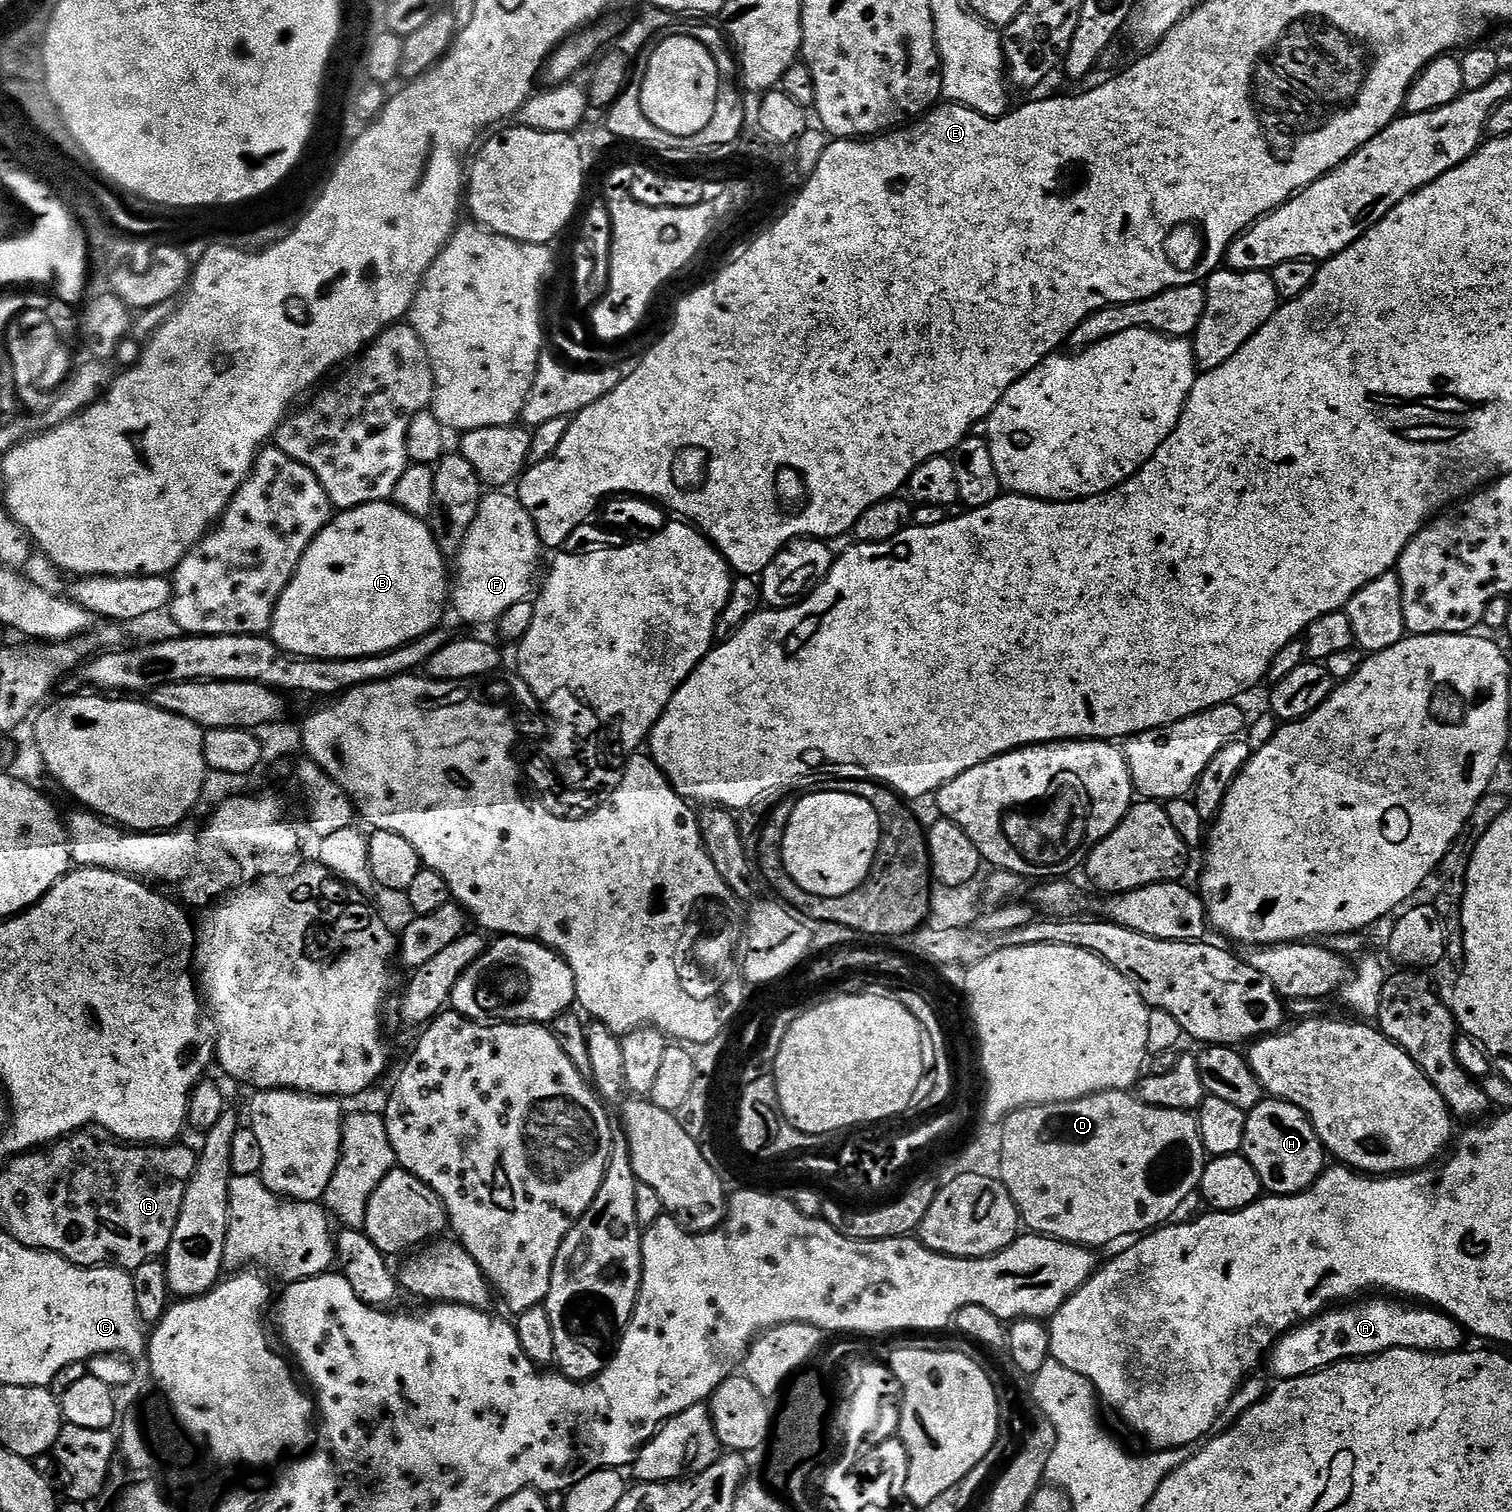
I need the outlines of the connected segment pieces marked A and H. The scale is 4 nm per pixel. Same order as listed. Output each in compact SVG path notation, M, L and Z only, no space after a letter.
M1364 1298L1347 1306L1333 1307L1312 1320L1297 1324L1276 1341L1270 1360L1272 1359L1272 1372L1276 1378L1293 1380L1299 1376L1321 1372L1343 1360L1377 1356L1395 1348L1417 1348L1423 1352L1441 1354L1458 1352L1465 1347L1464 1339L1464 1329L1445 1312L1437 1312L1431 1306L1409 1306L1396 1298Z
M1266 1098L1248 1112L1246 1122L1246 1135L1241 1148L1242 1154L1247 1158L1255 1173L1258 1174L1261 1187L1271 1195L1295 1196L1310 1188L1326 1167L1326 1149L1317 1138L1317 1132L1308 1116L1292 1103L1275 1098Z

